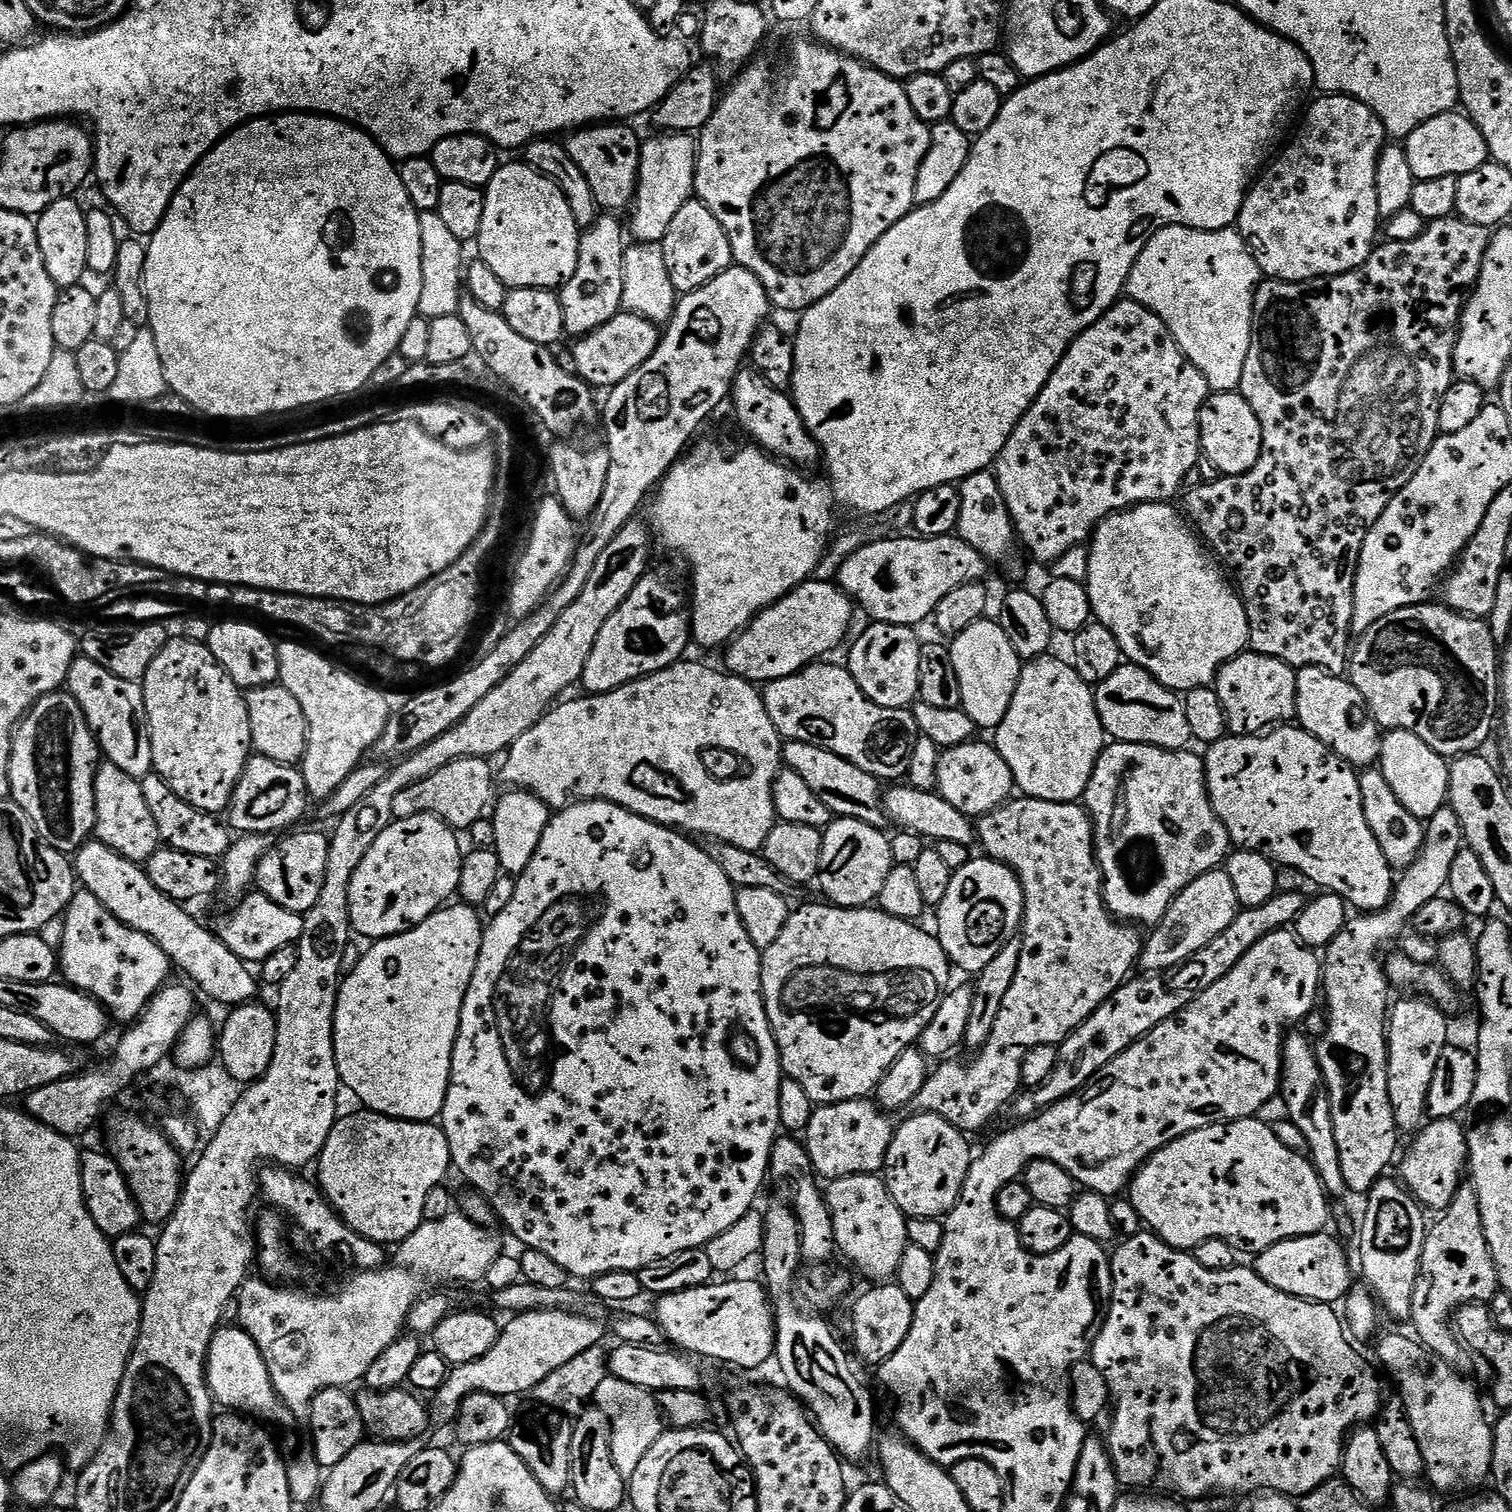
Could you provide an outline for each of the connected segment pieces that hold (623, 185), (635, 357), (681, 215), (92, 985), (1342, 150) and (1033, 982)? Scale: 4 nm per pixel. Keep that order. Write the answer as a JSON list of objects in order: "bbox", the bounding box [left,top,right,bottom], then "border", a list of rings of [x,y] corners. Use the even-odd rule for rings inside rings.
[{"bbox":[566,122,642,214],"border":[[[601,122],[575,129],[566,140],[570,158],[578,162],[578,170],[586,174],[586,182],[590,182],[590,190],[594,190],[597,205],[608,214],[623,213],[623,208],[627,209],[636,198],[642,140],[628,127],[632,126],[624,122]]]},{"bbox":[571,310,661,390],"border":[[[621,310],[617,316],[610,318],[610,322],[598,326],[598,330],[579,337],[573,343],[576,345],[572,348],[571,367],[593,389],[610,390],[644,365],[646,358],[650,358],[650,354],[654,354],[660,345],[661,335],[661,329],[653,320],[647,320],[637,312]]]},{"bbox":[662,198,734,294],"border":[[[695,198],[688,200],[686,206],[678,210],[674,222],[670,222],[670,230],[666,230],[662,241],[662,251],[666,258],[666,270],[680,294],[706,286],[706,282],[734,264],[726,230],[722,230],[718,218],[714,218],[707,206]]]},{"bbox":[58,890,174,1022],"border":[[[78,890],[72,895],[72,900],[63,913],[64,923],[63,940],[58,945],[58,968],[63,979],[71,984],[73,988],[78,988],[82,992],[87,992],[89,996],[108,1009],[108,1015],[113,1021],[128,1020],[124,1022],[135,1022],[144,1013],[144,1008],[156,996],[161,988],[169,983],[168,971],[173,971],[174,965],[168,959],[168,955],[155,944],[146,934],[126,926],[94,894]]]},{"bbox":[1238,94,1386,282],"border":[[[1324,94],[1319,98],[1321,100],[1307,105],[1308,113],[1306,108],[1304,125],[1296,141],[1284,153],[1281,151],[1248,189],[1248,197],[1240,211],[1238,231],[1247,239],[1252,257],[1258,262],[1261,273],[1268,278],[1295,282],[1337,276],[1360,268],[1378,244],[1376,231],[1379,228],[1381,231],[1382,217],[1378,206],[1376,171],[1378,158],[1386,147],[1384,124],[1370,106],[1352,96]]]},{"bbox":[914,798,1142,1134],"border":[[[1013,798],[996,812],[991,812],[978,820],[978,844],[984,847],[989,857],[995,858],[1000,863],[1011,868],[1020,879],[1020,885],[1024,890],[1024,922],[1022,925],[1022,954],[1018,958],[1018,974],[1014,974],[1014,982],[1010,982],[1010,990],[1006,990],[1006,998],[1002,998],[1002,1010],[998,1010],[998,1018],[994,1018],[994,1030],[990,1030],[990,1038],[975,1053],[972,1064],[968,1060],[956,1060],[957,1058],[948,1058],[935,1065],[934,1071],[929,1075],[926,1086],[918,1090],[918,1098],[914,1101],[914,1108],[917,1113],[932,1112],[935,1116],[946,1118],[956,1128],[965,1134],[973,1134],[979,1128],[984,1128],[1004,1107],[1011,1105],[1015,1101],[1022,1085],[1022,1062],[1034,1046],[1046,1046],[1055,1044],[1057,1046],[1064,1043],[1065,1038],[1069,1036],[1106,998],[1110,998],[1120,989],[1124,981],[1133,975],[1132,967],[1137,967],[1142,951],[1142,936],[1139,936],[1135,927],[1121,922],[1109,912],[1108,907],[1104,905],[1104,886],[1100,874],[1100,866],[1096,862],[1096,842],[1094,839],[1094,825],[1091,815],[1083,803],[1073,802],[1063,804],[1062,802],[1046,802],[1045,800],[1033,800],[1031,798]]]}]

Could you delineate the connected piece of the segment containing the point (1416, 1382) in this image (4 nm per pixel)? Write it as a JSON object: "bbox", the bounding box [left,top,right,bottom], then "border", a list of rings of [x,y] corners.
{"bbox":[1375,1332,1495,1493],"border":[[[1392,1332],[1382,1336],[1375,1341],[1375,1359],[1378,1364],[1380,1359],[1379,1367],[1385,1373],[1388,1371],[1400,1387],[1399,1399],[1414,1430],[1414,1438],[1418,1438],[1427,1483],[1437,1493],[1471,1493],[1472,1488],[1491,1477],[1495,1436],[1475,1386],[1464,1377],[1467,1375],[1463,1371],[1449,1366],[1411,1335]]]}

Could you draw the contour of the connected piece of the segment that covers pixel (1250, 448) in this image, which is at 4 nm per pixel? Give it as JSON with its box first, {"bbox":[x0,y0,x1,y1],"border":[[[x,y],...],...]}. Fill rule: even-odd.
{"bbox":[1200,391,1264,476],"border":[[[1239,391],[1209,395],[1200,411],[1200,446],[1203,459],[1209,460],[1217,468],[1217,473],[1240,476],[1249,472],[1258,462],[1263,445],[1264,431],[1260,420]]]}

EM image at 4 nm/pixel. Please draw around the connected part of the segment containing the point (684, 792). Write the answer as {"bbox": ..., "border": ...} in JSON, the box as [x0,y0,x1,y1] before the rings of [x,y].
{"bbox":[504,659,782,852],"border":[[[681,659],[680,663],[670,665],[666,670],[658,670],[654,674],[630,682],[626,686],[618,686],[609,692],[581,695],[581,700],[568,700],[557,703],[522,738],[518,738],[508,749],[504,760],[504,780],[508,786],[519,786],[533,792],[549,809],[559,810],[582,800],[605,800],[611,804],[622,806],[634,814],[665,828],[679,830],[684,834],[695,834],[697,837],[709,836],[712,842],[739,846],[741,850],[760,852],[766,838],[770,838],[770,830],[778,823],[774,804],[774,784],[776,775],[782,770],[782,737],[780,731],[770,722],[770,714],[764,705],[761,689],[751,680],[743,676],[734,676],[719,667],[707,668],[696,660]]]}

